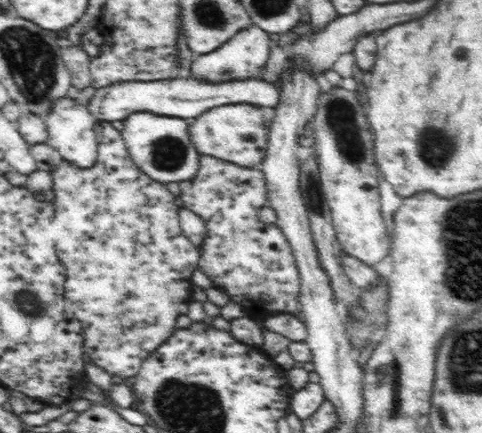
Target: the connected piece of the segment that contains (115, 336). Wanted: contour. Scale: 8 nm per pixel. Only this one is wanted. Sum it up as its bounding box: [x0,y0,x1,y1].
[50,121,200,378]

